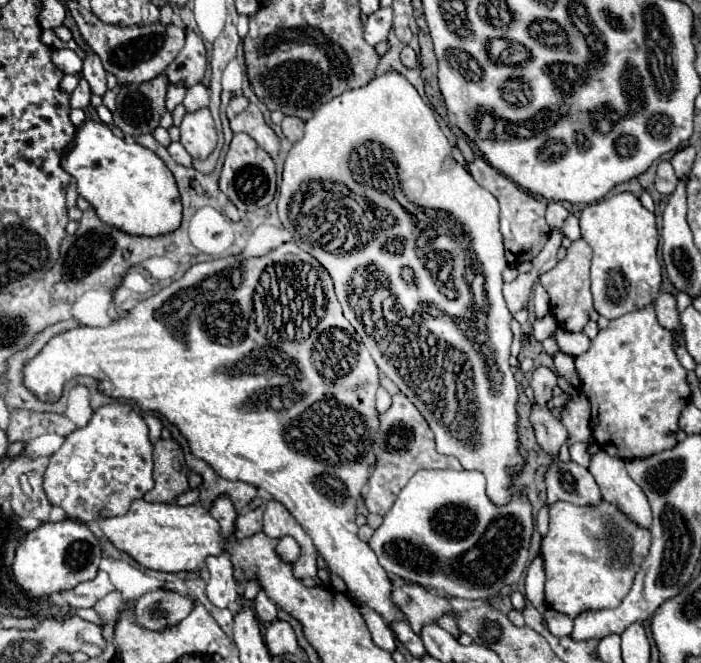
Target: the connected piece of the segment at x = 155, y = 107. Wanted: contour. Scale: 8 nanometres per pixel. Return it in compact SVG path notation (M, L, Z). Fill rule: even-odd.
M159 74L145 84L123 84L117 96L117 110L113 114L115 126L125 136L139 136L153 132L165 110L169 78Z

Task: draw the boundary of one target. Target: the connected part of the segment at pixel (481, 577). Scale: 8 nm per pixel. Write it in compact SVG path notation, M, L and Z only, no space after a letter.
M419 470L385 514L369 546L389 574L421 586L435 586L449 598L485 600L497 596L501 586L511 586L521 578L529 558L531 532L529 500L515 494L507 506L493 506L485 494L481 472Z

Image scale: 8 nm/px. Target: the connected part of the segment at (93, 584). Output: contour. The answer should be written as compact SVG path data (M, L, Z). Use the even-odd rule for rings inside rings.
M99 572L95 580L89 582L81 582L79 586L75 586L73 590L61 592L61 596L73 606L73 608L91 608L97 600L101 600L105 594L113 592L113 584L109 582L109 574L107 572Z

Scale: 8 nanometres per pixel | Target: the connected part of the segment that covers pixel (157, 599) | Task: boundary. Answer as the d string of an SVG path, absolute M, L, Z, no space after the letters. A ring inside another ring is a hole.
M155 590L147 592L133 604L133 616L141 628L149 630L161 630L161 628L173 628L189 612L193 612L193 600L179 596L169 590Z

